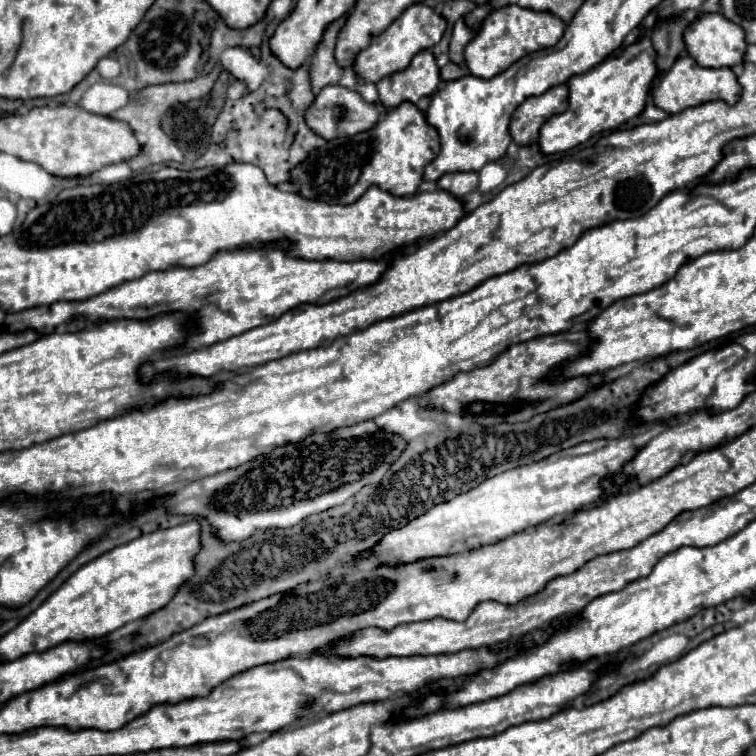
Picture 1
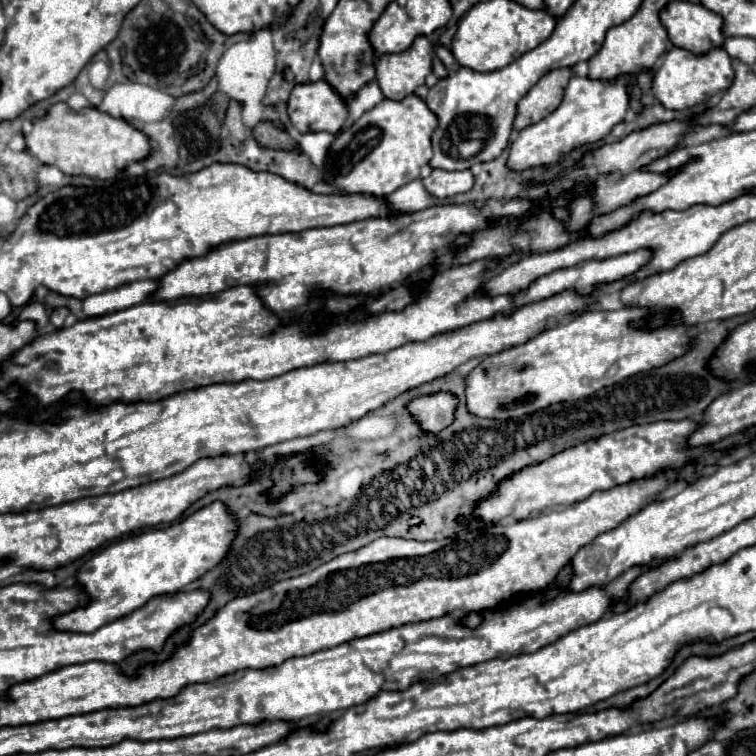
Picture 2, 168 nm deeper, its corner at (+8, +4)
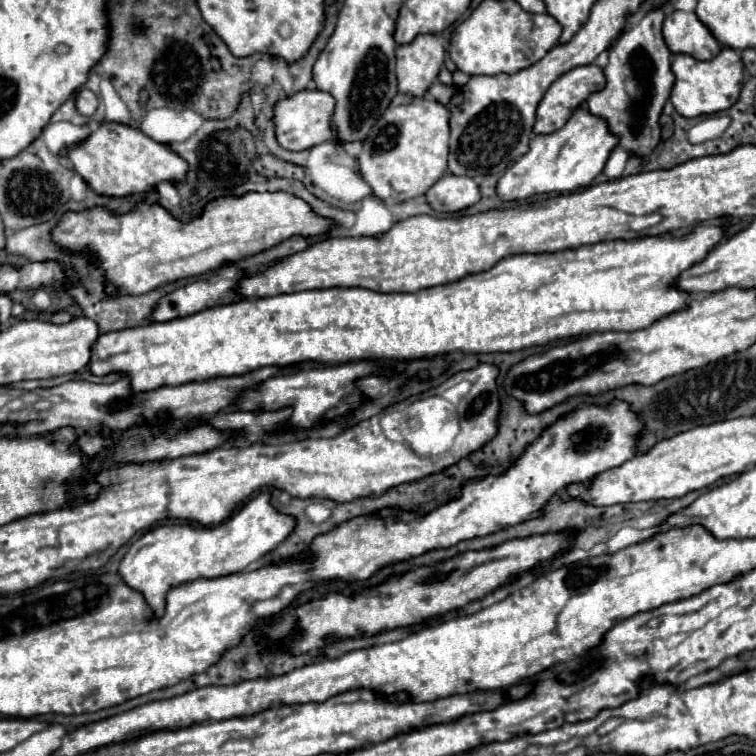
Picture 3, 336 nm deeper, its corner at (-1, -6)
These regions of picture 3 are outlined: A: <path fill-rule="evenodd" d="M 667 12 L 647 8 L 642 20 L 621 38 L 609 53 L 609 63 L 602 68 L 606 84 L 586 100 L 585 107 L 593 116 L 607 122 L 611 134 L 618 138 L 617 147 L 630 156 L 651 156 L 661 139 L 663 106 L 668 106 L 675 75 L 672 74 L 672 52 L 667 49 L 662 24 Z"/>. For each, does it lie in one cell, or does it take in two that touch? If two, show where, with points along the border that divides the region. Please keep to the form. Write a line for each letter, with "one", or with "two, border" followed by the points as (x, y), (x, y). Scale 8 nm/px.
A: one

